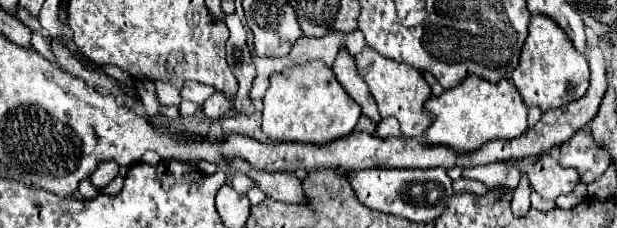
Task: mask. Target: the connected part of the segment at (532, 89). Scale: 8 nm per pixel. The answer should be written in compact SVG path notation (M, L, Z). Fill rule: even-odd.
M532 16L528 32L530 34L526 38L526 46L522 48L520 62L512 72L512 80L524 104L528 108L536 106L542 112L548 112L566 106L568 102L580 100L586 94L590 82L590 70L586 58L576 54L574 46L566 42L566 36L562 34L562 30L558 30L558 26L554 26L554 22L550 22L550 18Z

